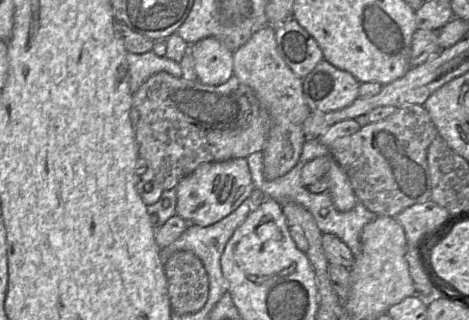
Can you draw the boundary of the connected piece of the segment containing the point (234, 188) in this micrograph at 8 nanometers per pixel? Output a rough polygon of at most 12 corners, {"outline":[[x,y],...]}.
{"outline":[[246,158],[201,164],[176,185],[176,215],[212,225],[253,189]]}

